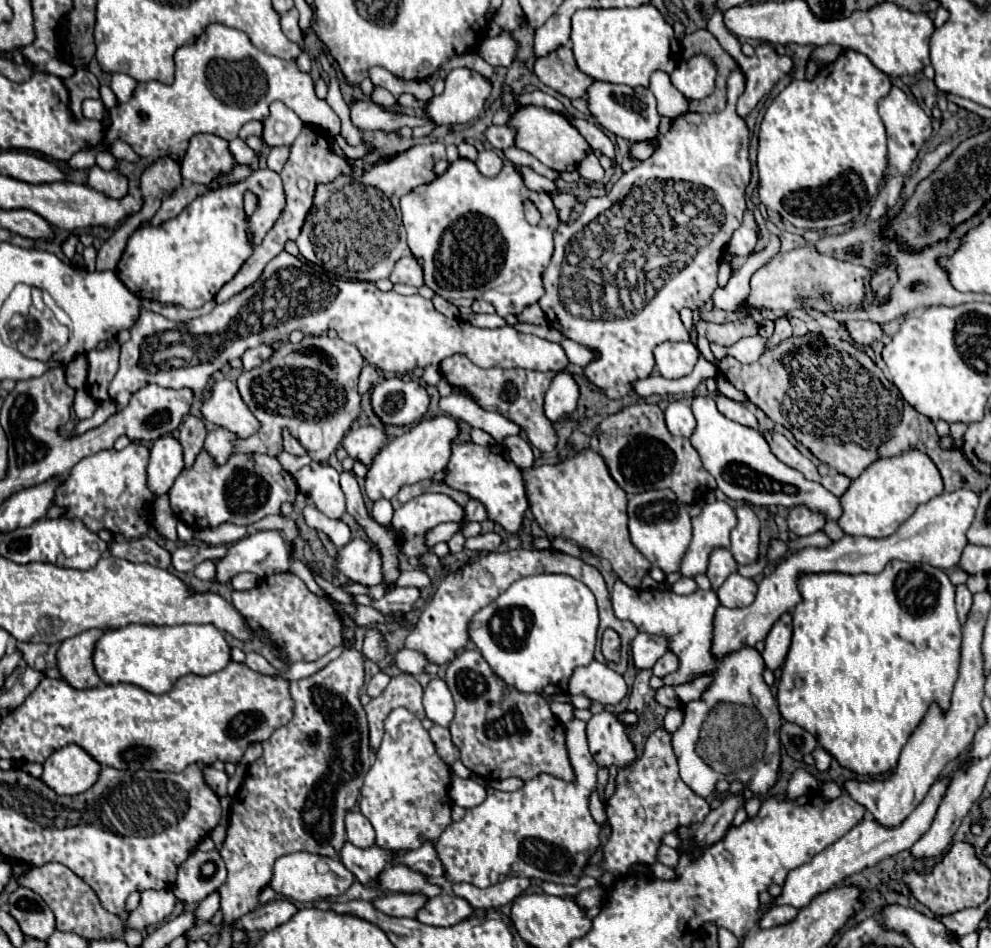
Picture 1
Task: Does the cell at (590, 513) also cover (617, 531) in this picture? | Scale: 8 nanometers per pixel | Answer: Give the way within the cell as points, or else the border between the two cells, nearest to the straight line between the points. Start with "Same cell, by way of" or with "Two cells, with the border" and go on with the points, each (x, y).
Same cell, by way of (600, 530)

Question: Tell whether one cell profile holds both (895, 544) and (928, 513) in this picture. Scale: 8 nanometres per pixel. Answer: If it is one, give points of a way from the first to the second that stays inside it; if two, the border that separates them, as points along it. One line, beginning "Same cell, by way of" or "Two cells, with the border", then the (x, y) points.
Same cell, by way of (910, 531)

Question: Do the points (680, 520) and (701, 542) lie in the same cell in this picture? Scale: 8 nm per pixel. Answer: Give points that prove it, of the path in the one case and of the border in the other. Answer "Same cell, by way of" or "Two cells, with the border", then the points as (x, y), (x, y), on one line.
Two cells, with the border (679, 572), (682, 559), (693, 537), (691, 518)

